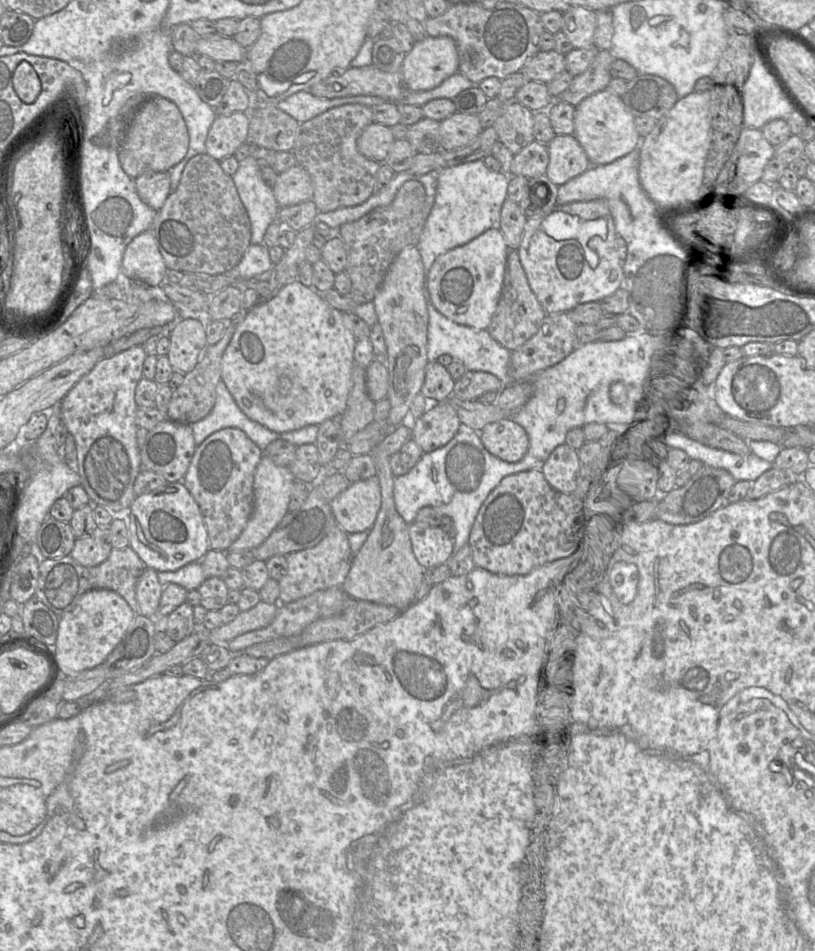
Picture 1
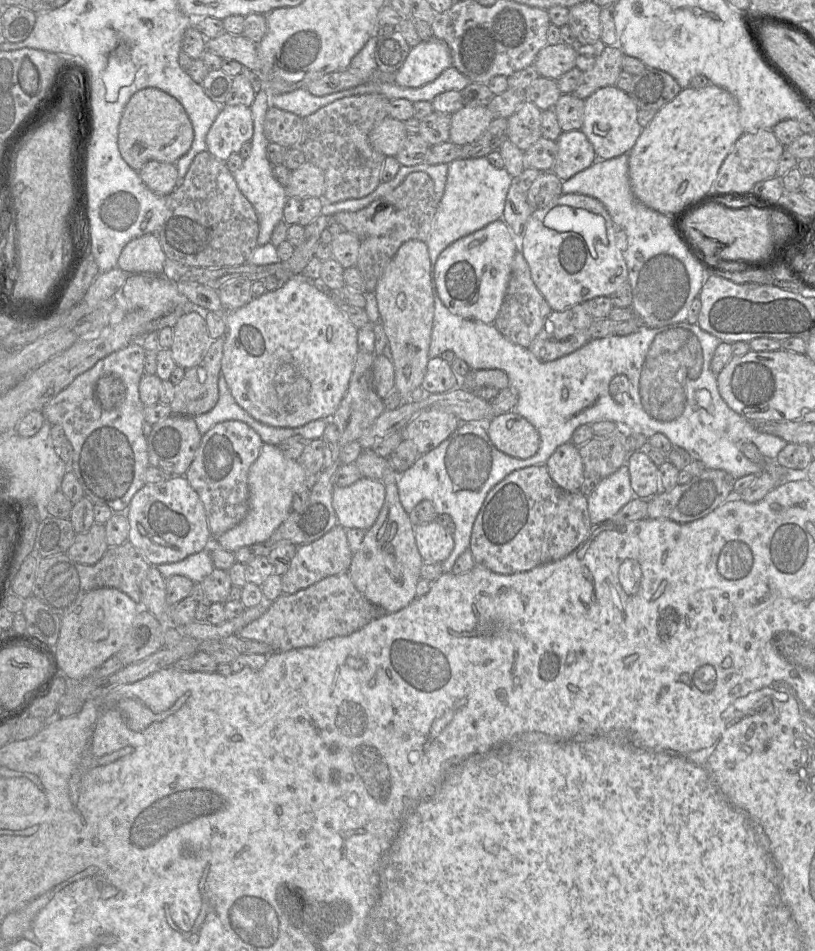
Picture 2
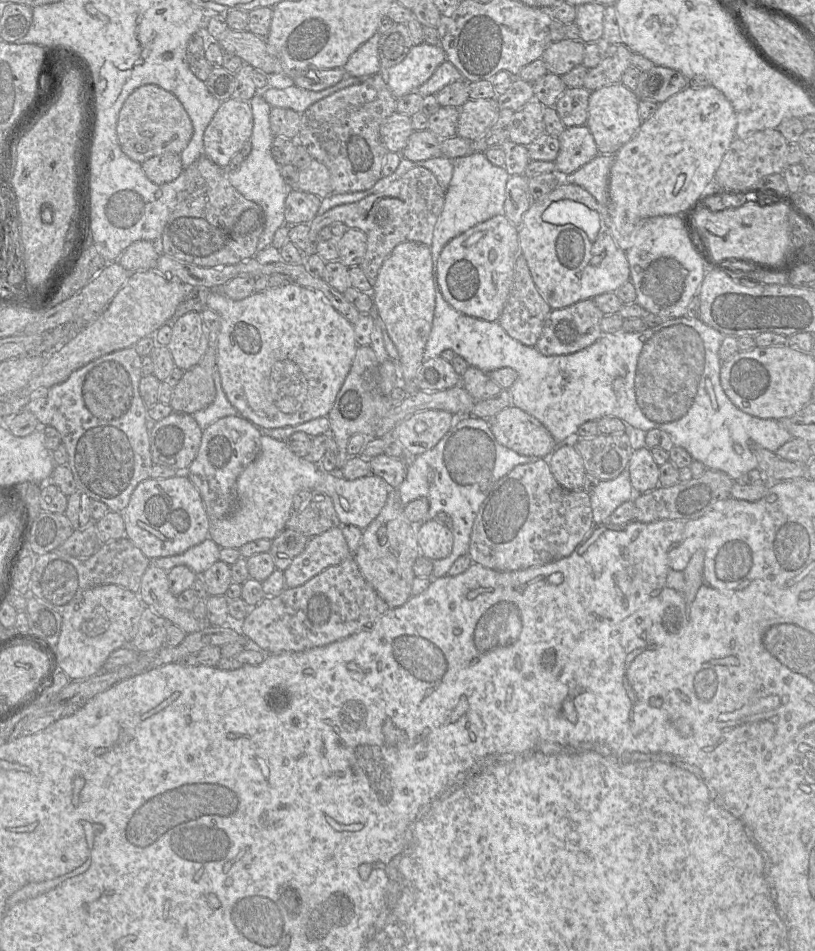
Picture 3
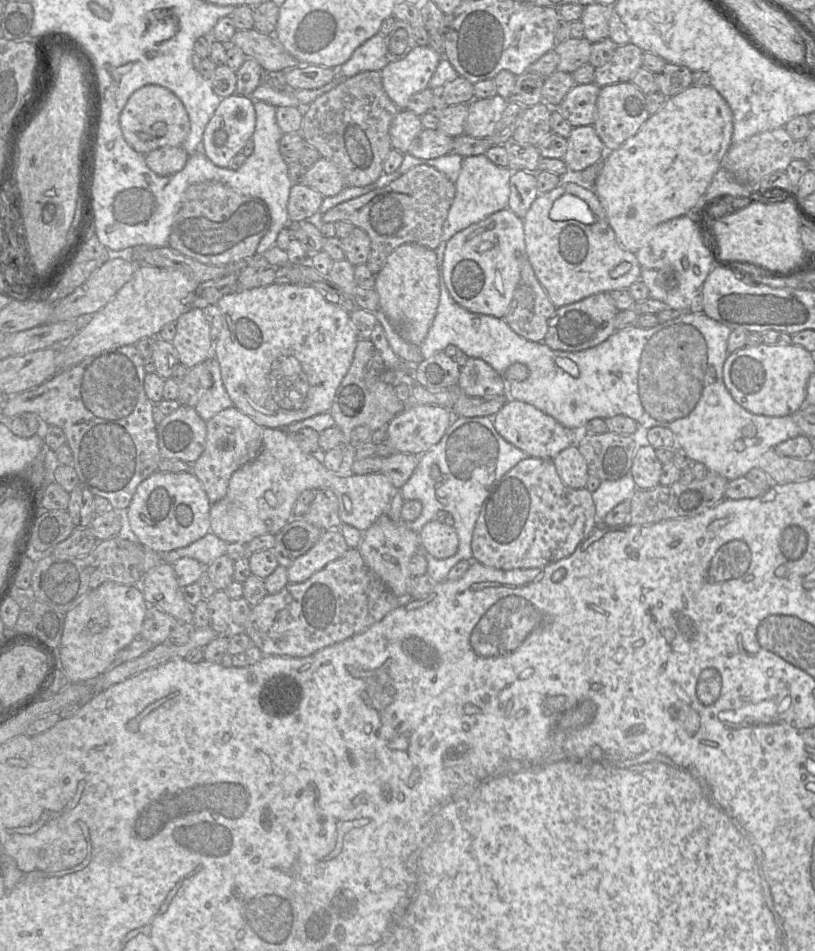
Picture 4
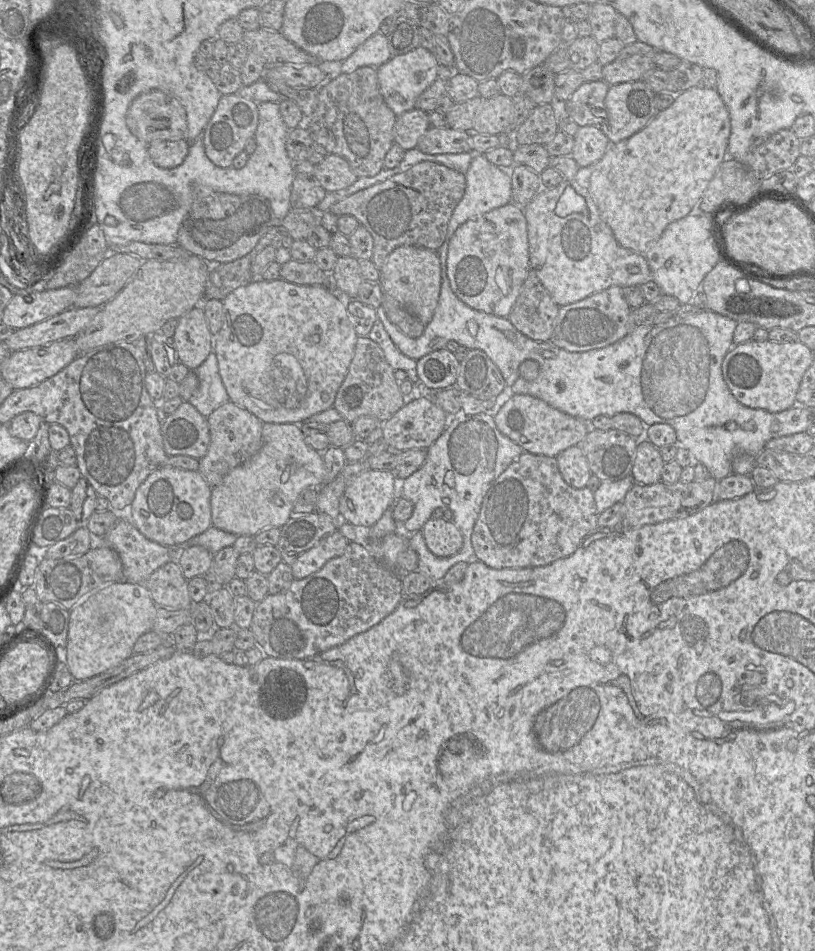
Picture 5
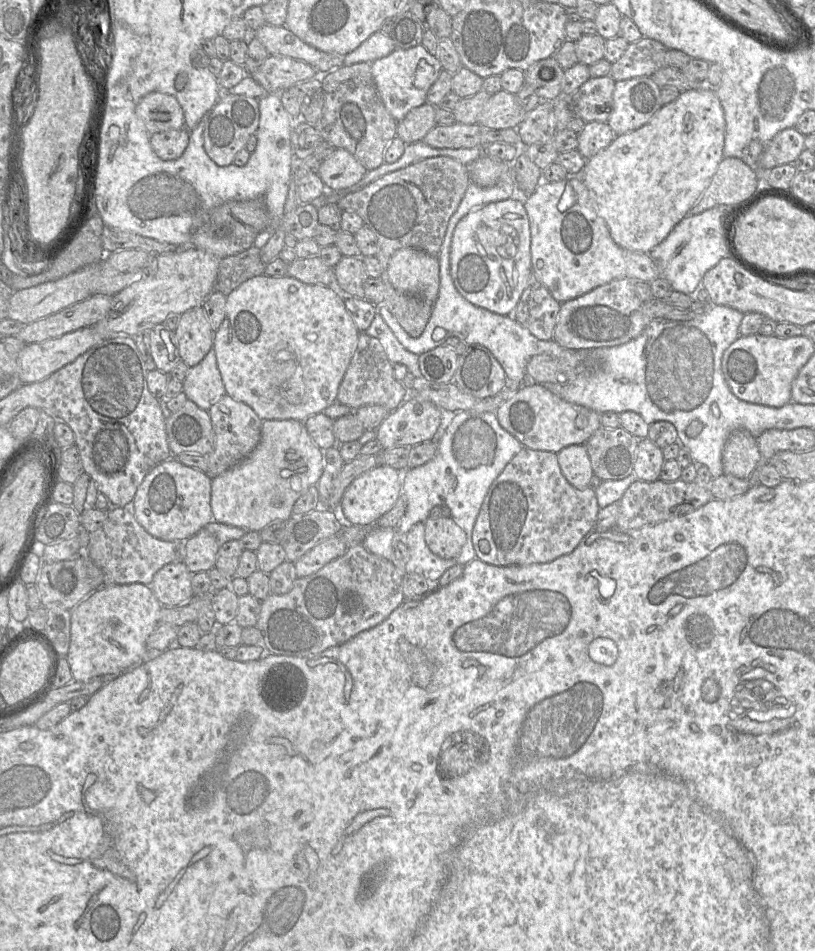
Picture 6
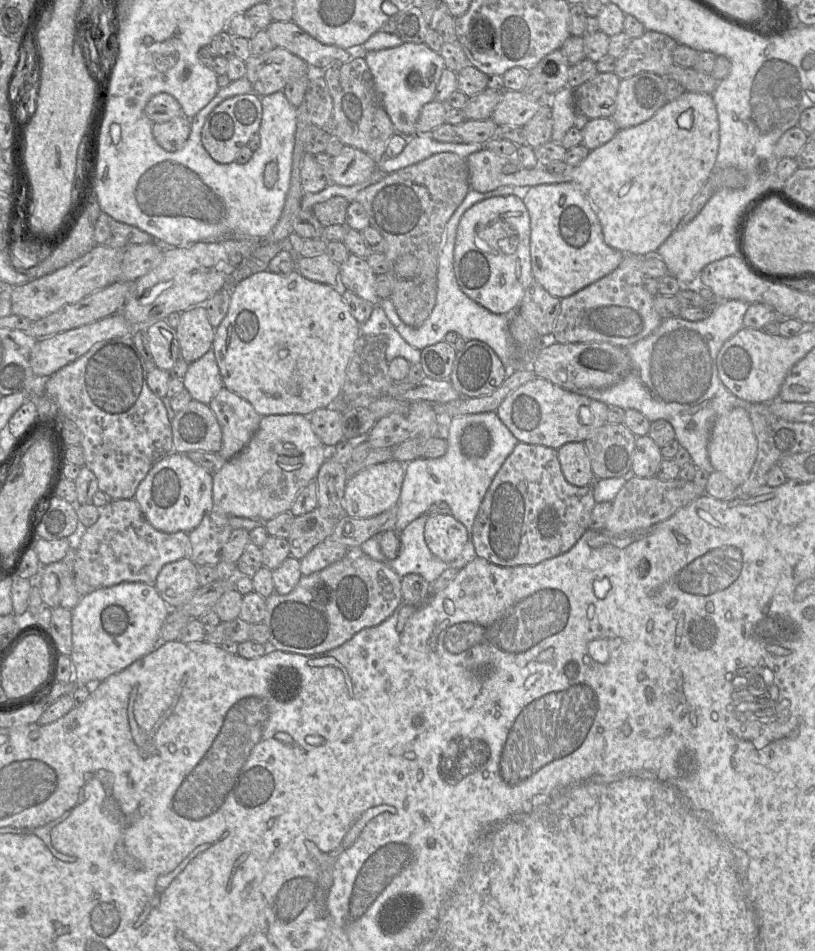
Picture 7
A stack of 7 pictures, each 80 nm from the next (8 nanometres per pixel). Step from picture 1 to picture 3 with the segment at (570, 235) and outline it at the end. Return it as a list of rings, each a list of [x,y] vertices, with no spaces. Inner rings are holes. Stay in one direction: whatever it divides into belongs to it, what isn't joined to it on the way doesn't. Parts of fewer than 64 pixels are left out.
[[[570,199],[553,202],[544,212],[543,220],[556,225],[573,224],[585,231],[592,242],[596,241],[600,230],[598,212]]]

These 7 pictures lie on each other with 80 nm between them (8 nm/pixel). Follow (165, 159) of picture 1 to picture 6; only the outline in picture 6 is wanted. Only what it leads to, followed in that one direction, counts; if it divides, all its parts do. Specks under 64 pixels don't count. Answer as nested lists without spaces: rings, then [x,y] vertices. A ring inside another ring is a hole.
[[[153,91],[146,94],[139,100],[135,112],[150,135],[185,128],[180,104],[174,96],[166,93]]]

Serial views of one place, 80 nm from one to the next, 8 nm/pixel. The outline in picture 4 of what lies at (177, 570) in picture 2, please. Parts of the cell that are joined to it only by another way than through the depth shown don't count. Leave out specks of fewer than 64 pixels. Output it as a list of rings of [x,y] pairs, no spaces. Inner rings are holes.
[[[212,531],[192,544],[169,552],[160,553],[163,563],[174,564],[178,559],[190,557],[208,566],[218,557],[226,554],[229,543]]]

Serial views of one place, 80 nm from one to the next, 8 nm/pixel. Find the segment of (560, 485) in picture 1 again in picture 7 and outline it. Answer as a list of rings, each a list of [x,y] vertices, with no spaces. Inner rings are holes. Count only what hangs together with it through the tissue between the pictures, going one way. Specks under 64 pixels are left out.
[[[569,442],[557,449],[557,453],[565,479],[576,487],[588,486],[594,474],[585,444]]]

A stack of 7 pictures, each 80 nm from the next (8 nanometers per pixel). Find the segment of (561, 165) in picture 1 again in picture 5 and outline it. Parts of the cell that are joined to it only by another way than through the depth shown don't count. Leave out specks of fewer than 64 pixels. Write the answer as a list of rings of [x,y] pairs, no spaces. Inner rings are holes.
[[[597,125],[579,127],[573,137],[574,146],[570,155],[581,168],[593,166],[611,145],[608,137]]]

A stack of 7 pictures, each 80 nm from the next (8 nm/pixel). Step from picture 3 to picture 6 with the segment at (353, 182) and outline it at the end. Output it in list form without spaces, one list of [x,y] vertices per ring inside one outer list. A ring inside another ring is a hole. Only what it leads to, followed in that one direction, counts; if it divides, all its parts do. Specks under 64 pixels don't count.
[[[371,63],[342,66],[325,76],[322,87],[325,95],[322,117],[312,126],[324,141],[349,151],[367,171],[381,166],[385,162],[386,148],[397,136],[398,121],[381,100],[373,80]]]

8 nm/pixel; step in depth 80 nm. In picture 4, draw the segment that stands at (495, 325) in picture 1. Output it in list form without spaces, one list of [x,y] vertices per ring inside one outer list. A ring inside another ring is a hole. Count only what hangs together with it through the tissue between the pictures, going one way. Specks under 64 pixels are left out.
[[[526,259],[521,267],[520,281],[503,319],[523,338],[543,342],[549,320],[556,309]]]

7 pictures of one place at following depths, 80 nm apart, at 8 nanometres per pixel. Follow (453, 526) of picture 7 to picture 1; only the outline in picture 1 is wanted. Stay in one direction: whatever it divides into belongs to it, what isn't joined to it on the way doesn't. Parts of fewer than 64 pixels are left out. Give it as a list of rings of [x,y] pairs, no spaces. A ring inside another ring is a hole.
[[[413,522],[409,535],[414,555],[425,569],[447,563],[453,555],[454,541],[440,526]]]

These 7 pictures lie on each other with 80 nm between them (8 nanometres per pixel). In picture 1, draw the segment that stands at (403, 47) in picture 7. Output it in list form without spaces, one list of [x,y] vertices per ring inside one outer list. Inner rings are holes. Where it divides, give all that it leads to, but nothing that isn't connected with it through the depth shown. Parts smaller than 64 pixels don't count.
[[[426,36],[416,41],[413,49],[405,55],[401,73],[409,91],[427,91],[438,87],[444,80],[459,71],[459,55],[455,41],[450,36]]]

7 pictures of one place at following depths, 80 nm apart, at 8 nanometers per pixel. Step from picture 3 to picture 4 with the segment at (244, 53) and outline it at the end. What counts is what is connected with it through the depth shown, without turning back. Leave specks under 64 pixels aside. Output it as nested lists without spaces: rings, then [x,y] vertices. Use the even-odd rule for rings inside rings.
[[[256,29],[236,30],[229,45],[242,49],[247,57],[255,58],[263,70],[281,72],[299,65],[274,35],[263,34]]]

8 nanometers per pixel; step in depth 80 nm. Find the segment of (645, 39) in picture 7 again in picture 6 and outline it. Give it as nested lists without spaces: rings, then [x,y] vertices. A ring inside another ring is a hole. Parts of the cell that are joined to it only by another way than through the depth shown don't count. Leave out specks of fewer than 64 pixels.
[[[642,37],[629,43],[623,55],[612,64],[609,75],[616,82],[640,76],[650,77],[665,67],[666,51],[661,42]]]

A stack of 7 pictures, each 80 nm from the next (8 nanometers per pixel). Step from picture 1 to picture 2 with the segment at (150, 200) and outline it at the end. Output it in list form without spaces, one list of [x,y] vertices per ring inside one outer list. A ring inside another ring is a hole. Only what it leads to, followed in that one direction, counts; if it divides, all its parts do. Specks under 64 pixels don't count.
[[[149,161],[140,169],[139,175],[145,185],[159,196],[168,196],[180,185],[174,163]]]

